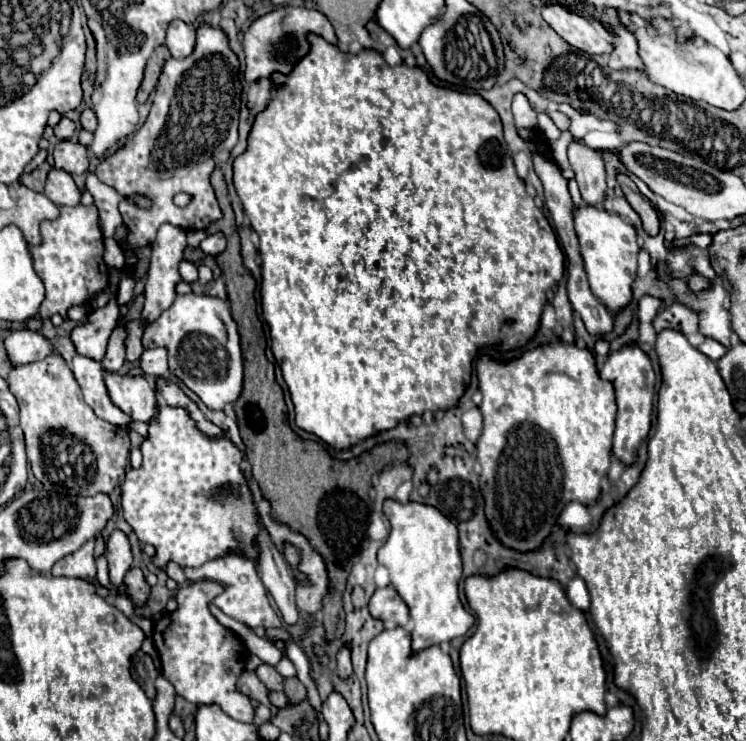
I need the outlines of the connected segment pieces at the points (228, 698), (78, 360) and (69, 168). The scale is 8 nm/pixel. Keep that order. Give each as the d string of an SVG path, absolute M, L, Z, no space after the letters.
M212 580L192 582L178 590L176 612L166 612L154 624L154 646L162 660L162 674L174 684L176 694L194 704L218 704L238 722L252 722L256 712L250 696L236 688L240 674L246 668L246 644L210 614L210 600L224 592L224 586Z
M76 354L72 360L72 372L76 382L80 384L86 402L90 408L106 422L122 428L124 432L130 432L132 418L124 414L110 398L108 398L108 388L104 386L104 376L102 376L102 366L94 358L84 358L82 354Z
M62 140L54 146L54 166L68 174L82 174L88 170L88 154L80 142Z

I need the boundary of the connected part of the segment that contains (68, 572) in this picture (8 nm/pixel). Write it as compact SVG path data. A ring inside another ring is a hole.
M88 540L80 550L64 556L60 562L54 564L52 576L72 576L72 578L94 578L96 576L96 564L94 564L94 542Z

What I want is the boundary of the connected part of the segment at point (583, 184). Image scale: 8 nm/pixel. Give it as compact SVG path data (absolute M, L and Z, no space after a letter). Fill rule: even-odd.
M570 142L568 160L570 168L576 172L582 198L592 206L598 206L606 190L606 166L602 150L594 150L584 142Z

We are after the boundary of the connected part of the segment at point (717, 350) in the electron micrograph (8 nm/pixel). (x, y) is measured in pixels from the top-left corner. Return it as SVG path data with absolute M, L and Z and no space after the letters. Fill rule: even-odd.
M704 338L704 342L698 346L698 350L704 352L704 354L706 354L708 358L712 358L712 360L718 360L718 358L726 352L726 348L720 346L720 342L716 342L714 338Z

